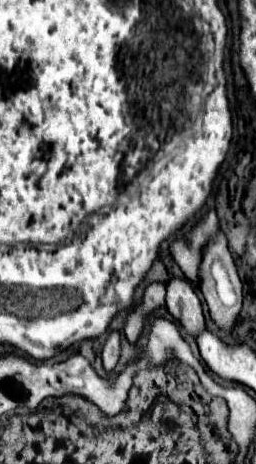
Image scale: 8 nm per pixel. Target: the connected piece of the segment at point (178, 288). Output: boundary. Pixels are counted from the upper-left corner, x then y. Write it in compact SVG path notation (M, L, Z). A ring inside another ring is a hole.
M179 278L167 282L167 310L193 338L205 330L201 302L189 282Z

